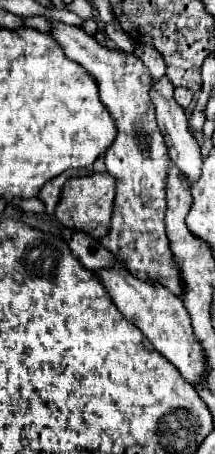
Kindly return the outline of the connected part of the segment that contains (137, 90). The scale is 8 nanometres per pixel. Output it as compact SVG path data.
M48 18L48 22L50 22L50 36L52 36L52 40L58 42L58 46L64 50L64 54L66 54L70 60L74 60L74 62L78 62L80 66L84 66L84 68L96 78L98 88L100 88L100 100L102 100L102 104L108 108L108 112L112 114L112 118L116 120L116 128L118 128L118 136L116 136L114 144L110 146L110 150L106 152L106 158L104 158L104 160L106 160L106 170L108 170L108 174L116 178L116 200L114 200L112 228L110 228L108 236L104 236L100 242L102 242L104 248L108 248L110 252L114 252L116 258L122 260L122 262L126 264L126 268L130 270L130 274L134 274L136 278L140 278L140 280L150 280L150 282L154 282L154 284L162 284L162 286L168 288L172 294L182 296L182 278L178 278L178 266L174 266L174 254L170 254L170 242L168 242L168 238L166 238L166 226L164 226L164 212L166 212L166 172L168 172L168 168L172 166L172 160L170 160L170 156L168 156L168 148L166 148L166 144L164 144L164 138L162 138L162 134L160 134L160 130L158 130L156 116L154 116L154 104L150 102L150 94L148 94L148 92L150 92L150 82L154 82L154 78L150 76L150 70L144 66L144 62L142 62L140 58L136 58L134 54L124 54L122 50L102 46L102 44L98 44L92 36L88 36L82 28L76 28L76 26L64 24L64 22L60 22L60 20L52 20L52 18Z

